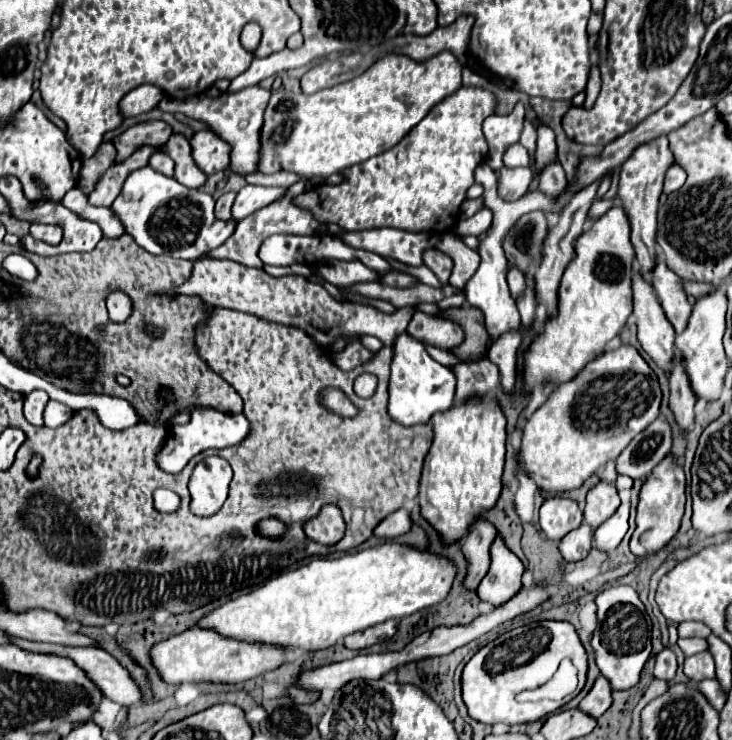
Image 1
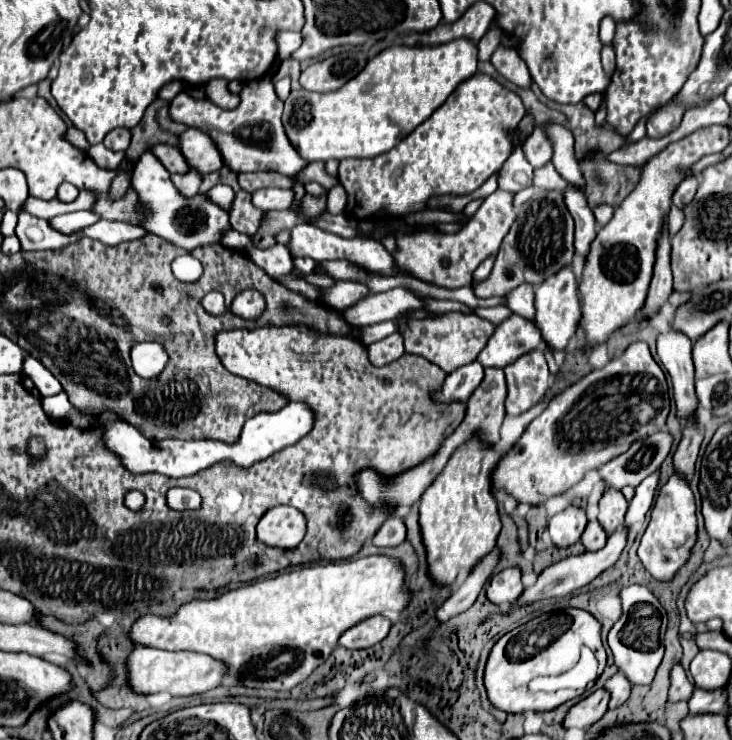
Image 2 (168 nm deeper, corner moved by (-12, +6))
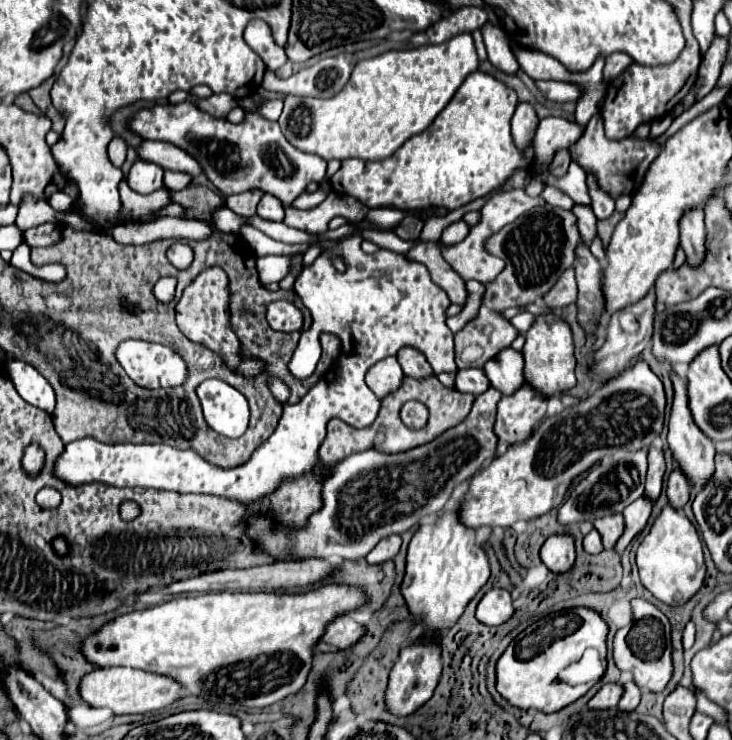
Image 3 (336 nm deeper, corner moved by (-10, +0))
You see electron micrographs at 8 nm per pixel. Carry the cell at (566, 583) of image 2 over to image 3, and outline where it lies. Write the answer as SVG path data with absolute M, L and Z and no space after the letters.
M640 497L640 499L636 499L632 505L628 505L628 507L624 509L626 529L624 529L624 535L620 537L620 541L616 543L614 551L622 553L622 551L626 549L626 545L632 541L632 537L638 535L638 533L644 529L646 521L648 521L648 517L650 517L650 513L652 513L652 507L654 507L654 501L650 501L650 499L646 499L646 497Z

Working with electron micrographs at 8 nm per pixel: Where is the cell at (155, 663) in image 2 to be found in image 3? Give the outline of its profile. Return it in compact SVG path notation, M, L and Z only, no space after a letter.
M106 667L106 669L94 669L86 673L80 679L78 693L90 707L108 707L112 709L114 715L134 715L134 713L158 711L174 703L180 697L182 687L164 675L156 675L140 669L128 669L128 667Z

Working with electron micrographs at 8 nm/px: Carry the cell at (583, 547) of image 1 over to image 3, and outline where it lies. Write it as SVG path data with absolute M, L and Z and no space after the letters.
M592 529L586 537L584 537L584 551L590 555L596 555L602 551L602 541L600 541L600 533L596 529Z

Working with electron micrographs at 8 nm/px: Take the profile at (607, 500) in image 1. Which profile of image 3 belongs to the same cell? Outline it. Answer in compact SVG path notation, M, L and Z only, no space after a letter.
M608 515L594 521L596 531L602 535L604 549L614 549L616 541L622 537L624 531L624 517L622 515Z

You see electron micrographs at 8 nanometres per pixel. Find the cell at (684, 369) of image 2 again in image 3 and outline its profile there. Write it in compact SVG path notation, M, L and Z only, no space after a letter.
M672 373L672 383L674 383L674 405L672 405L670 425L668 425L668 445L672 449L674 461L680 467L680 471L690 479L690 483L696 489L700 489L706 485L706 479L714 475L714 443L706 435L702 435L702 431L692 421L688 409L688 397L686 397L686 383L676 373Z

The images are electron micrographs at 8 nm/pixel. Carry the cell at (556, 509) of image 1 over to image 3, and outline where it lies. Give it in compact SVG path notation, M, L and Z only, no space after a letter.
M570 535L548 537L540 549L540 559L556 575L570 571L570 567L574 565L574 559L576 559L572 537Z

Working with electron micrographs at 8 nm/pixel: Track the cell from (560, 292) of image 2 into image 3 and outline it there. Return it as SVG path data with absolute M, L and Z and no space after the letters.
M550 315L536 317L534 327L526 333L522 357L524 357L524 381L540 395L552 397L554 393L562 393L576 385L576 377L574 377L576 359L574 359L572 331L568 323L564 323L560 317L550 317Z

